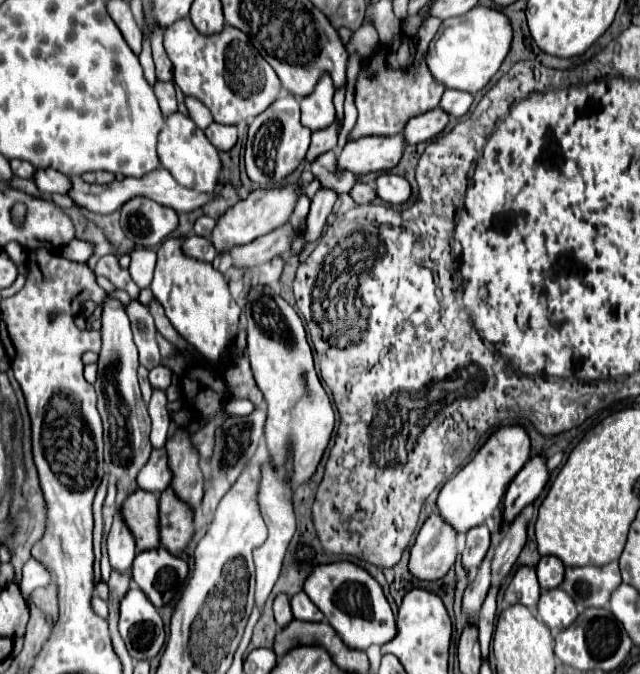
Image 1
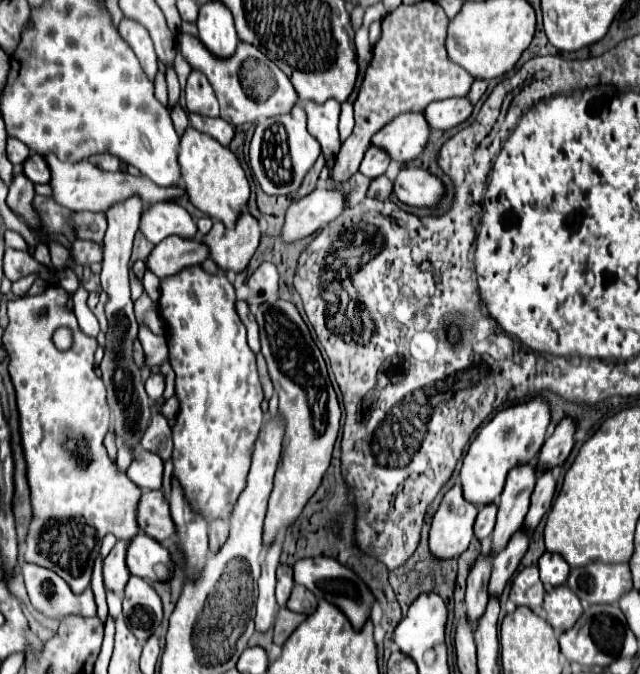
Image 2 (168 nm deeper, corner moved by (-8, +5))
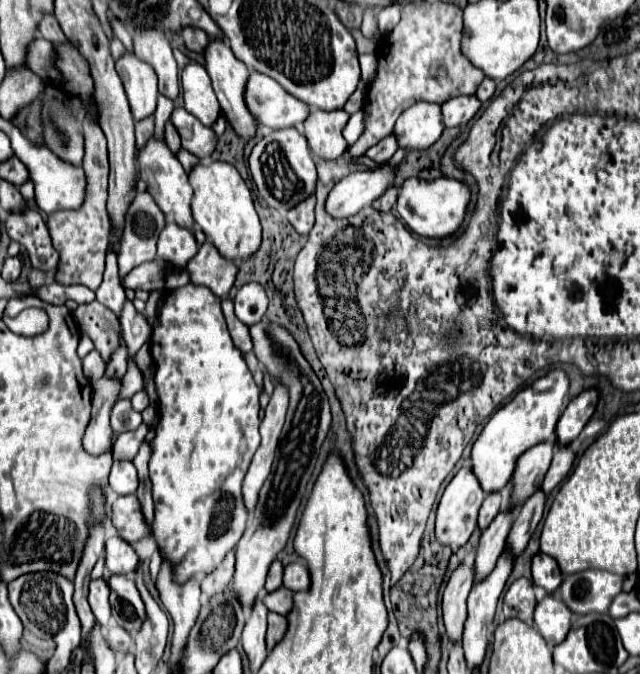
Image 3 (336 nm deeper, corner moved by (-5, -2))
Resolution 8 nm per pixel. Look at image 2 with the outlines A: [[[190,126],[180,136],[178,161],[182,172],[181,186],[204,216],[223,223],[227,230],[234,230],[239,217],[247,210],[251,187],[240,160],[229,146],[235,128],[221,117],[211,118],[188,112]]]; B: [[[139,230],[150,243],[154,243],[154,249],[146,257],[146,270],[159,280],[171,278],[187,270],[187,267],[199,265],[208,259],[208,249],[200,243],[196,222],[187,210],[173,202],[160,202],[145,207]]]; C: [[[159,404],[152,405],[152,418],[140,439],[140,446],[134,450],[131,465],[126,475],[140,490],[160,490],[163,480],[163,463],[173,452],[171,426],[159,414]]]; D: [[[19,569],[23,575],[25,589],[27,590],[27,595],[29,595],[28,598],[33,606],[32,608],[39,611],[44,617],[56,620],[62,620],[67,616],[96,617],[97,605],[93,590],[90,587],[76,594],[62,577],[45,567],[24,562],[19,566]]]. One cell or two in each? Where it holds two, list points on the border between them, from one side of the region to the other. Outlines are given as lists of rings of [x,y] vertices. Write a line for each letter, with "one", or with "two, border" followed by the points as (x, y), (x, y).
A: two, border (189, 127), (212, 137), (228, 147)
B: two, border (198, 238), (183, 238), (171, 235), (166, 236), (154, 245)
C: two, border (140, 446), (153, 452), (163, 462)
D: one

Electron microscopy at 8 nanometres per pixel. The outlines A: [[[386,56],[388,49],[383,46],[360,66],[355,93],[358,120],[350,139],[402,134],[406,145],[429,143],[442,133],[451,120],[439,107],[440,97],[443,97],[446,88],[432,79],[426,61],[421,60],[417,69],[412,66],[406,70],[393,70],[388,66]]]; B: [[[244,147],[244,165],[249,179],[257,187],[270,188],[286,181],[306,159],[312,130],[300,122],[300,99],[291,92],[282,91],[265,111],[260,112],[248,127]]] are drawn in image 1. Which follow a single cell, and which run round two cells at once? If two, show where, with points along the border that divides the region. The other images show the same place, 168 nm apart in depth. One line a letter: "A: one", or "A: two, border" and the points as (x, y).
A: two, border (438, 107), (413, 115), (403, 125), (402, 133)
B: one

